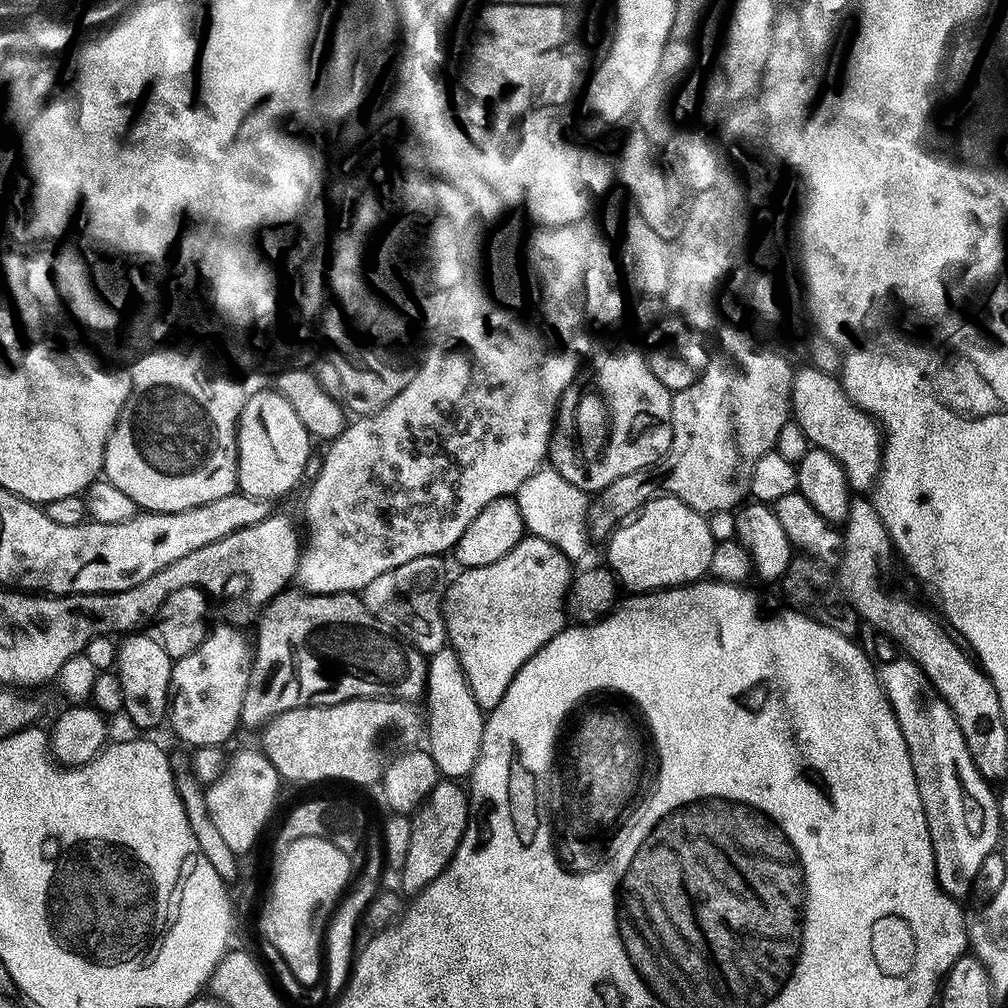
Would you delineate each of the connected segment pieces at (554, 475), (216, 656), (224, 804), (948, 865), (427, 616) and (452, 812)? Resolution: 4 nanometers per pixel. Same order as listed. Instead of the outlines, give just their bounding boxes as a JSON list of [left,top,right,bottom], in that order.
[[514,466,590,562],[167,623,253,749],[204,747,282,853],[878,659,1002,902],[366,555,450,654],[398,778,468,893]]

